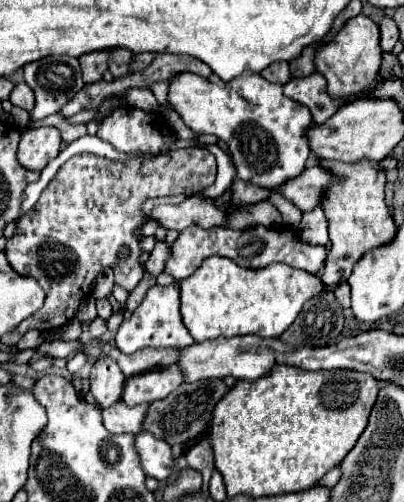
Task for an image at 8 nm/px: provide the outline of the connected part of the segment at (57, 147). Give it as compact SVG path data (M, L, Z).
M57 127L25 129L21 135L17 159L31 171L41 171L61 151L61 133Z

